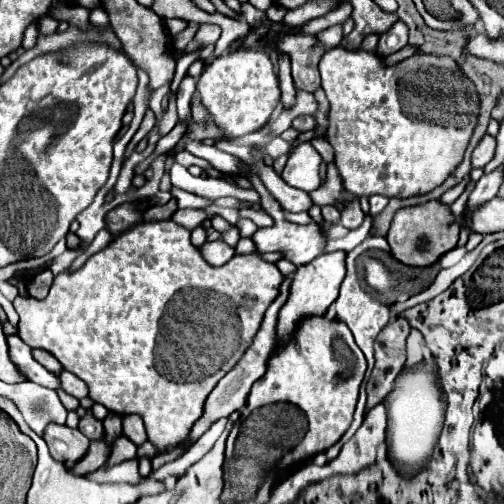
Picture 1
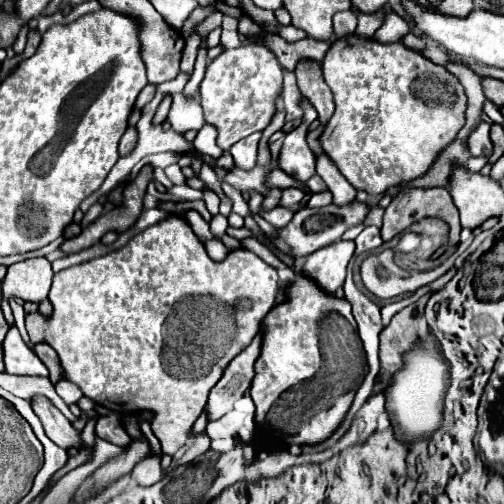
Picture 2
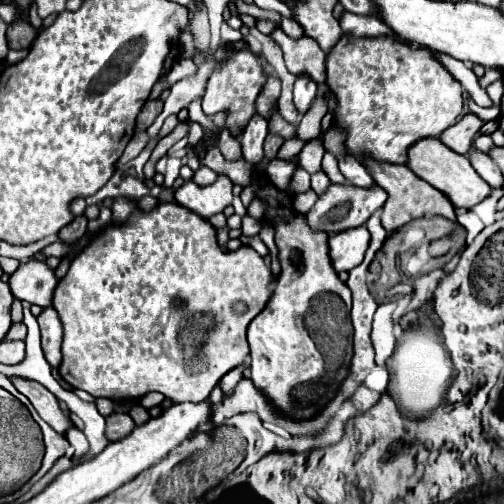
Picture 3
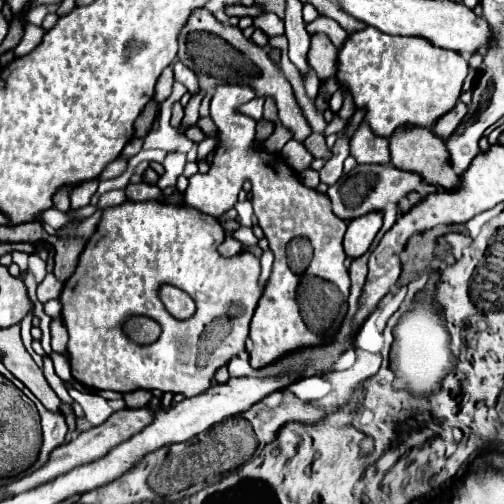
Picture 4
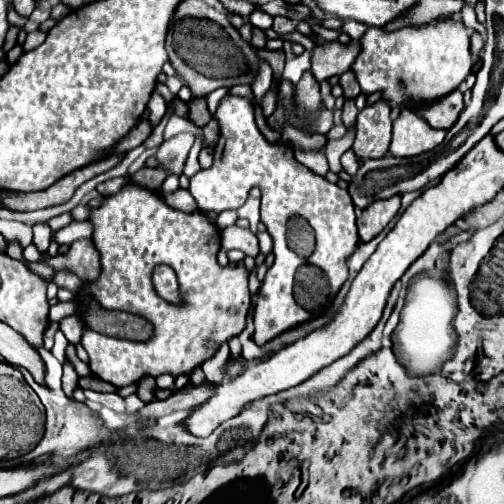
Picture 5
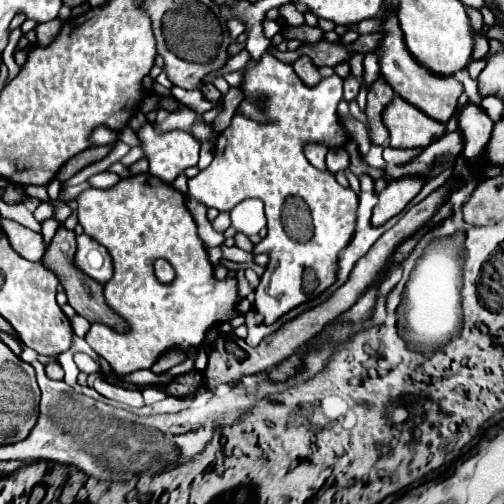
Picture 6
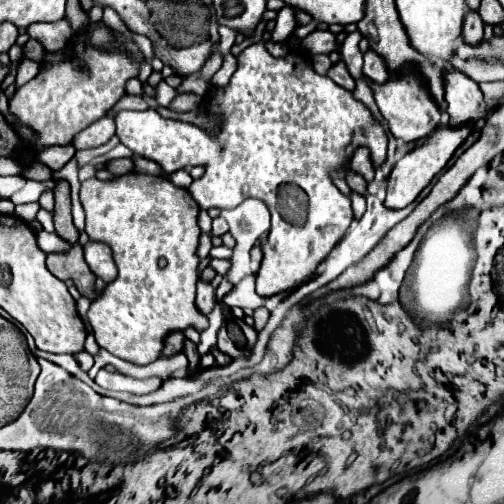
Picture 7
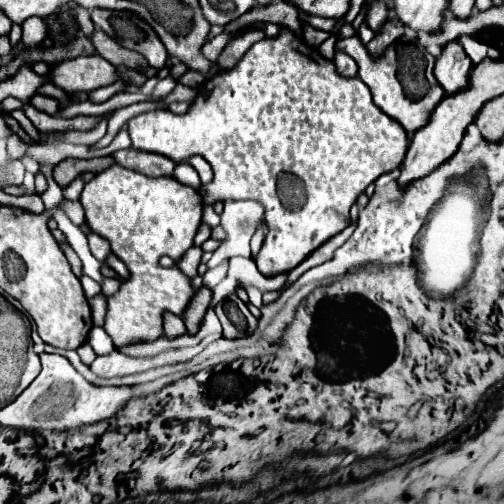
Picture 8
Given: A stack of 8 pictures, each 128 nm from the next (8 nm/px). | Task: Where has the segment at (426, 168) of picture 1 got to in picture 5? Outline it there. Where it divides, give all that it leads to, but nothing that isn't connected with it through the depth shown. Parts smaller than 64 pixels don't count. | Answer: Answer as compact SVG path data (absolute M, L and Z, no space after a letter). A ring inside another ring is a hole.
M452 16L394 32L369 27L360 38L360 52L352 64L352 72L356 74L362 94L380 92L392 110L422 108L454 92L470 74L472 56L468 34L470 30Z

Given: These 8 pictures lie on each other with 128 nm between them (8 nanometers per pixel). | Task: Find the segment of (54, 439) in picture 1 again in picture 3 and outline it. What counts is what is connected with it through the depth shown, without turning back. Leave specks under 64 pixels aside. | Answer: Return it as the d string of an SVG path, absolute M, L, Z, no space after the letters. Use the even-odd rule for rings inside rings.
M12 380L16 390L22 392L30 402L32 406L36 408L36 412L40 414L40 418L44 422L48 422L56 432L60 434L66 434L66 430L72 426L68 416L64 416L58 400L52 396L52 392L40 388L40 384L28 384L28 380Z

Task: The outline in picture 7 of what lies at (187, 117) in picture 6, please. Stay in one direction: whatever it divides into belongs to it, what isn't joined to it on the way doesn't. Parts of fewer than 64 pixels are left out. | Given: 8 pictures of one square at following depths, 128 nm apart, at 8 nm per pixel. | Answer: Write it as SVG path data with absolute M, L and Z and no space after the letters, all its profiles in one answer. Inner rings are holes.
M160 82L156 88L156 102L164 108L170 108L170 102L176 98L176 90L172 90L166 82Z

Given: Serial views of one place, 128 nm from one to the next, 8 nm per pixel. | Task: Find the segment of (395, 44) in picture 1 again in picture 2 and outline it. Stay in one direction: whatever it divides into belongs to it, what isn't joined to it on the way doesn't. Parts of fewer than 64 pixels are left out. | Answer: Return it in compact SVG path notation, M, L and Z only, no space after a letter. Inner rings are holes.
M390 12L384 20L384 24L380 26L380 32L376 32L376 40L396 44L396 42L402 42L402 38L408 32L410 32L408 22L404 18L400 18L396 12Z

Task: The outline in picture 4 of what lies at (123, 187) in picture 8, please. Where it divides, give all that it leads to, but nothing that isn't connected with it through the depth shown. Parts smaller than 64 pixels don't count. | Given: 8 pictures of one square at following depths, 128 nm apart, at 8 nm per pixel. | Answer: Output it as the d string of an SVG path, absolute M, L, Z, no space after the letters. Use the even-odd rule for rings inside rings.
M124 202L106 208L96 232L88 238L84 252L80 254L74 274L64 282L60 292L62 322L70 334L66 350L70 354L70 372L74 380L92 390L114 390L120 394L132 390L162 390L184 394L186 398L204 394L212 386L216 370L226 366L246 348L248 326L262 296L258 284L262 270L260 260L248 251L230 258L220 256L216 248L222 244L222 238L224 228L214 216L186 204ZM164 284L176 286L194 298L194 316L188 320L176 320L164 308L158 296L158 290ZM130 316L148 316L156 320L162 326L160 338L152 344L132 342L122 330L122 324Z

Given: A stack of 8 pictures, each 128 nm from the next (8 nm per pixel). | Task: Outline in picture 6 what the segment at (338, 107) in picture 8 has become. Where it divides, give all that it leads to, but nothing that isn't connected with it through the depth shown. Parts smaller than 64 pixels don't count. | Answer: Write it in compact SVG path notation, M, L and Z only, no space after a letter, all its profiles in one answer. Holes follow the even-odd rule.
M266 54L258 64L248 62L242 90L254 102L256 98L266 98L264 114L272 118L272 124L254 122L228 126L222 132L222 138L226 140L224 148L216 148L212 164L188 180L188 194L206 208L216 208L220 212L230 212L246 198L260 198L264 202L268 236L262 244L270 254L270 262L256 288L254 310L264 316L262 324L274 324L280 316L309 300L311 295L302 292L304 268L314 268L318 274L320 284L315 289L315 296L336 282L338 254L354 234L358 210L356 192L342 188L332 174L316 170L302 152L308 142L324 142L326 146L344 146L348 142L344 128L336 118L336 106L342 100L342 78L334 74L324 78L318 86L308 88L290 64ZM296 102L300 108L290 106ZM168 132L158 138L156 144L146 148L150 160L150 174L162 182L172 182L188 166L198 164L200 144L192 134L186 132ZM288 196L300 196L312 212L314 238L306 244L290 240L282 228L280 208Z

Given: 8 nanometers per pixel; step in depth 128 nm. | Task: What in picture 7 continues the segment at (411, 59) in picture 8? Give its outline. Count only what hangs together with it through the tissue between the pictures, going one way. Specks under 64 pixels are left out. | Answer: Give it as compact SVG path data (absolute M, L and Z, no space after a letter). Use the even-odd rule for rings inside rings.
M328 30L310 32L310 34L302 40L302 48L304 48L306 52L310 52L312 56L316 56L316 54L330 54L332 50L338 50L334 34L328 32ZM406 72L402 76L392 76L388 80L388 84L382 84L382 86L372 84L370 80L366 80L366 82L372 86L376 104L396 140L404 140L404 142L424 140L428 134L432 134L440 126L440 110L436 108L436 102L432 100L432 96L428 96L424 84L420 82L420 78L414 72Z

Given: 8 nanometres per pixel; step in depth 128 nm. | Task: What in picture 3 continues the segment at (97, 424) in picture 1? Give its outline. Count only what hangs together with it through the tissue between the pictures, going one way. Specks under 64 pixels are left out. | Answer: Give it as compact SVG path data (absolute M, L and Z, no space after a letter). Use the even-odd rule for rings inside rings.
M112 412L106 417L105 435L110 442L122 440L124 436L128 436L134 430L134 422L128 414L124 412Z

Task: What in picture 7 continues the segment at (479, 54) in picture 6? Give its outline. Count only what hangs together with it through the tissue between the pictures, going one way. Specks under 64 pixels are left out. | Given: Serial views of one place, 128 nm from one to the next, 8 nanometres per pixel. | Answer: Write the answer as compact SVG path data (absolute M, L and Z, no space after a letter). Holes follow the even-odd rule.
M470 12L464 20L464 42L468 42L470 46L476 46L482 42L482 34L484 34L484 22L476 12Z

